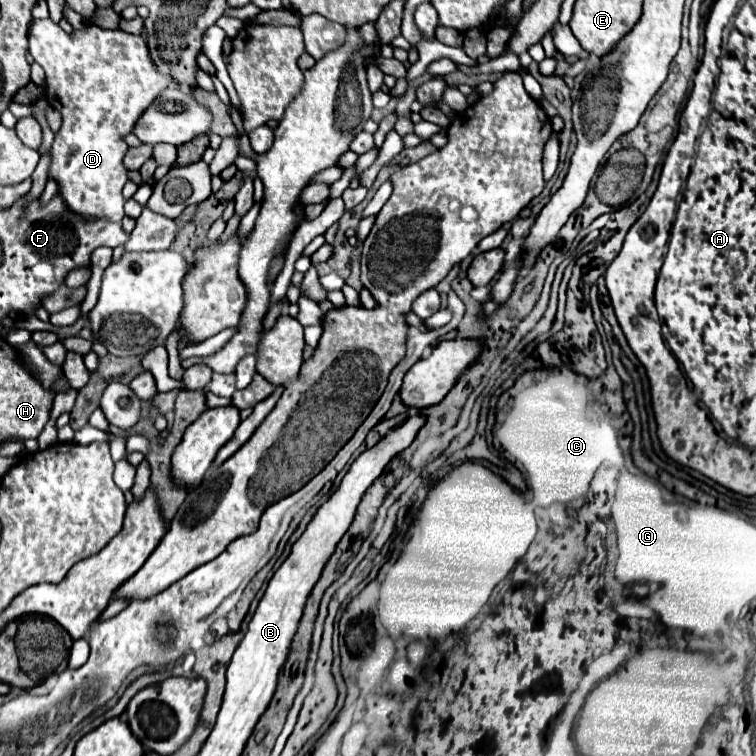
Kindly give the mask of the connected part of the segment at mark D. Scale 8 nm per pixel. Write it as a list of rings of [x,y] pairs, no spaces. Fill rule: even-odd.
[[[49,17],[33,19],[29,27],[29,51],[45,71],[47,103],[63,115],[63,125],[51,147],[53,163],[49,177],[57,179],[59,193],[71,211],[83,217],[105,217],[109,221],[121,221],[125,215],[125,197],[121,191],[127,181],[127,169],[121,161],[129,149],[125,135],[133,133],[135,123],[143,115],[143,109],[147,109],[147,105],[151,105],[151,101],[155,101],[163,89],[173,85],[171,75],[159,73],[157,65],[151,61],[145,41],[139,35],[125,33],[123,29],[103,29],[95,23],[89,23],[85,29],[73,29],[73,33],[67,33]]]

